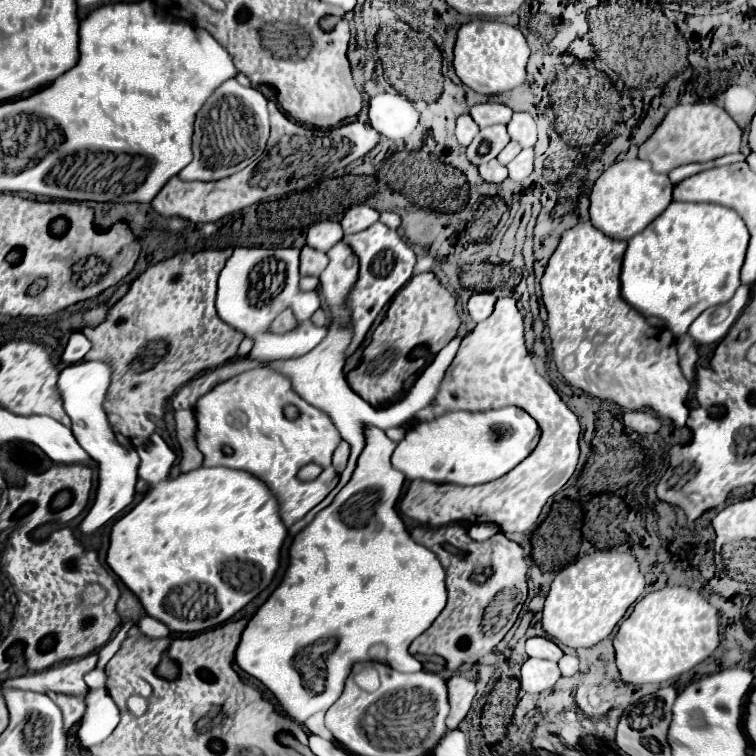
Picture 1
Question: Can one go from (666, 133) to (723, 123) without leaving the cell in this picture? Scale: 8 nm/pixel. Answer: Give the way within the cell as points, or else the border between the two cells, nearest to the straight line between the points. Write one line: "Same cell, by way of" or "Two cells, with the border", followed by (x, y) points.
Same cell, by way of (691, 136)

